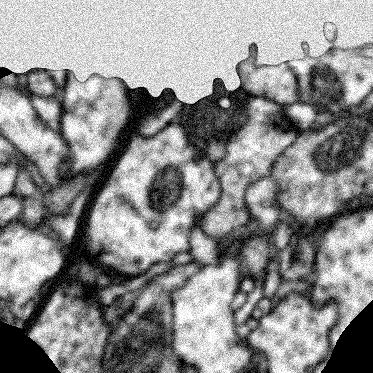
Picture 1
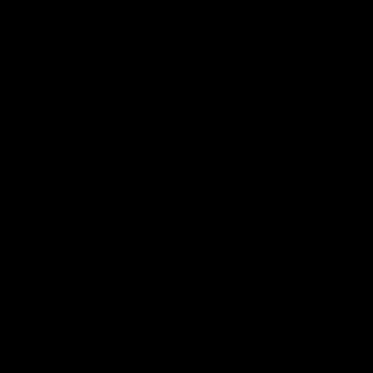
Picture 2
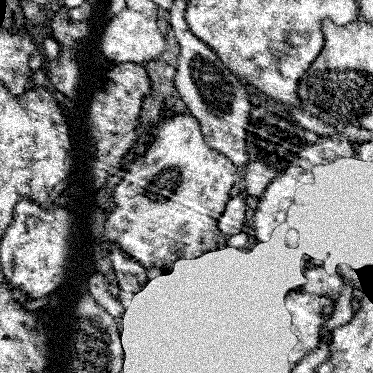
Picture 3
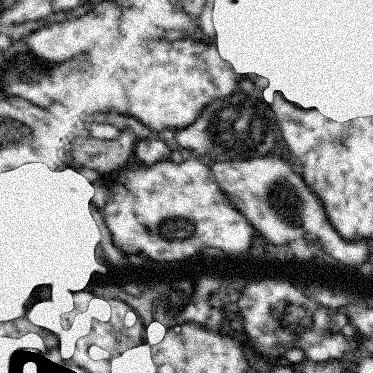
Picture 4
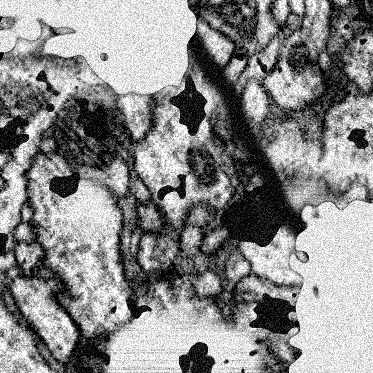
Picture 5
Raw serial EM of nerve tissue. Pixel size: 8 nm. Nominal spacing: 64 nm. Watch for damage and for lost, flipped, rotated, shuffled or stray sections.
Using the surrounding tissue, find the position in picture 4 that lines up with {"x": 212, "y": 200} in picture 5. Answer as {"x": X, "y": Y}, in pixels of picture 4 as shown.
{"x": 143, "y": 228}

